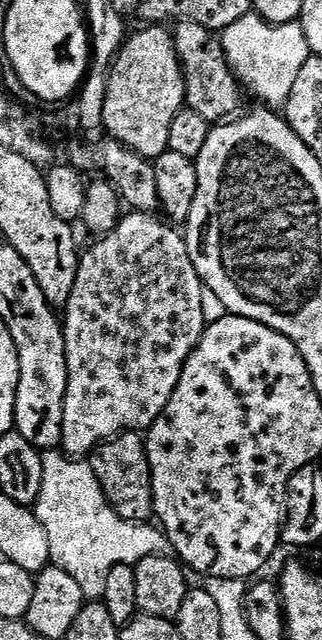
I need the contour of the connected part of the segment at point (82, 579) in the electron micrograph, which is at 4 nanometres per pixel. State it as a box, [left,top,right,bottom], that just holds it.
[36,448,174,599]

